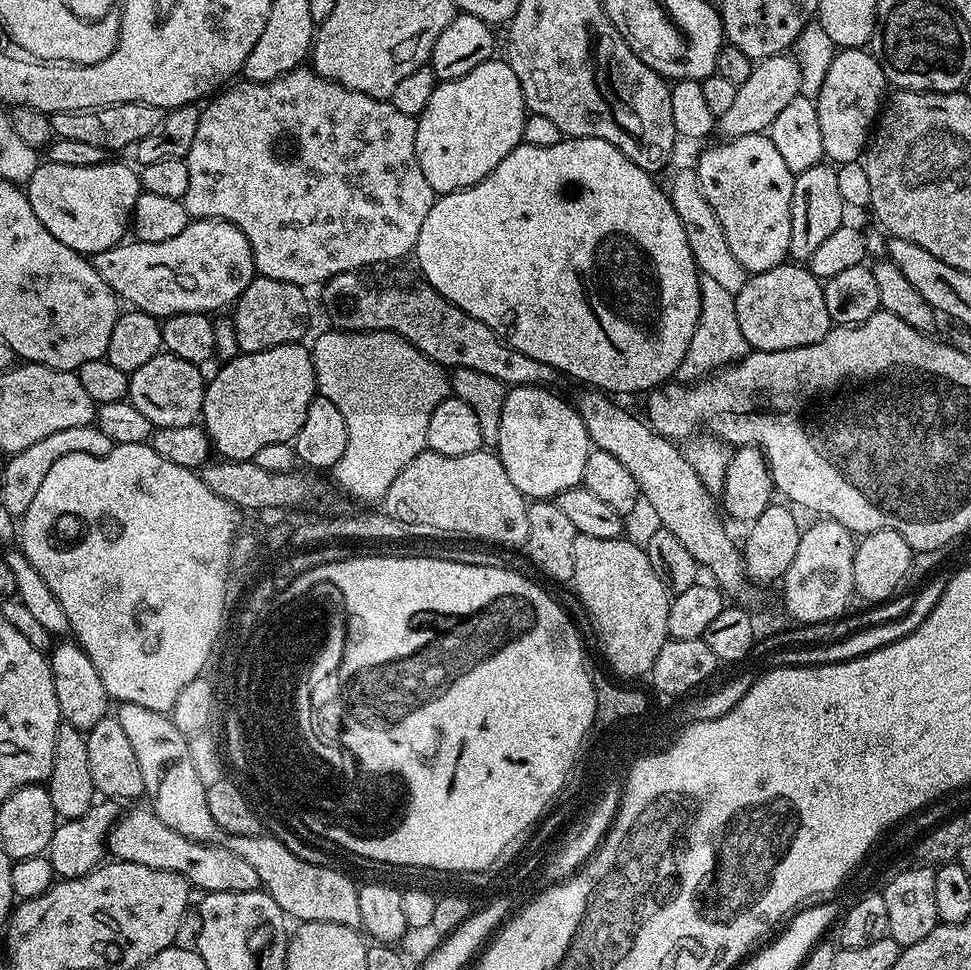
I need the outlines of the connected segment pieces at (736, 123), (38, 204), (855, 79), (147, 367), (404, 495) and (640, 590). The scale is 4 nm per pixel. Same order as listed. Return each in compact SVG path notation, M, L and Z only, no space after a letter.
M788 54L771 56L765 60L757 60L752 65L750 78L736 85L734 102L726 114L718 117L719 131L724 131L725 137L745 136L746 134L767 133L772 127L774 118L794 98L800 95L800 66L799 62Z
M44 162L28 179L26 195L34 214L38 214L38 222L58 242L75 252L95 254L121 243L129 231L134 202L142 191L137 169L132 168L111 162L94 166L58 166Z
M841 48L835 53L826 70L821 92L815 98L824 154L833 165L854 164L863 157L870 143L870 133L886 100L884 88L884 71L871 51Z
M160 351L150 362L138 366L128 377L127 401L133 404L156 428L166 426L186 426L197 423L204 410L204 390L206 376L203 376L201 365L186 362L174 354Z
M427 450L419 452L402 470L402 474L398 474L394 482L390 482L390 490L386 490L382 501L384 512L390 519L397 520L400 524L413 524L414 527L420 528L416 530L431 530L436 534L484 540L486 543L511 549L519 549L527 545L530 530L528 505L529 501L518 490L518 486L510 482L500 457L492 450L457 456L447 456Z
M576 535L570 584L576 587L577 598L596 627L596 636L609 666L620 676L647 677L654 658L658 658L658 650L670 638L667 615L672 601L662 578L654 574L647 551L634 541L624 539Z

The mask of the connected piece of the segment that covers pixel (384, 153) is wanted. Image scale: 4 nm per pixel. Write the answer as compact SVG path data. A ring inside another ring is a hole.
M308 66L298 67L265 84L239 83L233 83L227 90L212 98L217 100L209 99L203 105L198 130L194 134L194 146L190 146L186 157L190 170L190 190L186 190L183 202L184 209L192 220L225 220L238 226L238 230L242 230L250 244L259 275L301 286L320 286L332 276L364 270L367 264L388 264L391 260L402 259L407 252L409 255L415 249L418 234L422 230L422 221L426 219L426 214L430 214L430 206L437 198L437 193L432 191L430 182L426 182L426 174L422 174L422 166L418 162L417 117L402 114L402 110L394 110L388 100L375 100L322 78Z

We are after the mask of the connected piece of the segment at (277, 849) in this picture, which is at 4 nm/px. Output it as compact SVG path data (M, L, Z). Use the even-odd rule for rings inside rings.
M271 834L257 836L228 836L226 846L238 858L250 862L252 869L258 873L260 888L272 895L274 902L284 912L285 917L296 919L296 922L309 920L310 922L338 922L342 926L350 926L354 929L360 928L360 915L358 914L358 884L352 881L344 872L332 868L328 864L311 864L298 854L294 854L292 849L284 845L282 840L277 840Z

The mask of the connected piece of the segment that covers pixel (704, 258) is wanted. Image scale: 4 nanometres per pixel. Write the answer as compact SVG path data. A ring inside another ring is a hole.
M688 166L682 169L666 191L668 197L672 199L674 214L678 214L678 222L682 222L686 242L690 242L690 254L694 254L694 262L700 275L710 278L713 282L719 282L724 289L730 290L733 294L742 290L750 274L742 266L742 262L734 258L730 245L726 243L722 226L718 222L718 214L714 214L710 202L706 202L702 194L695 167Z

